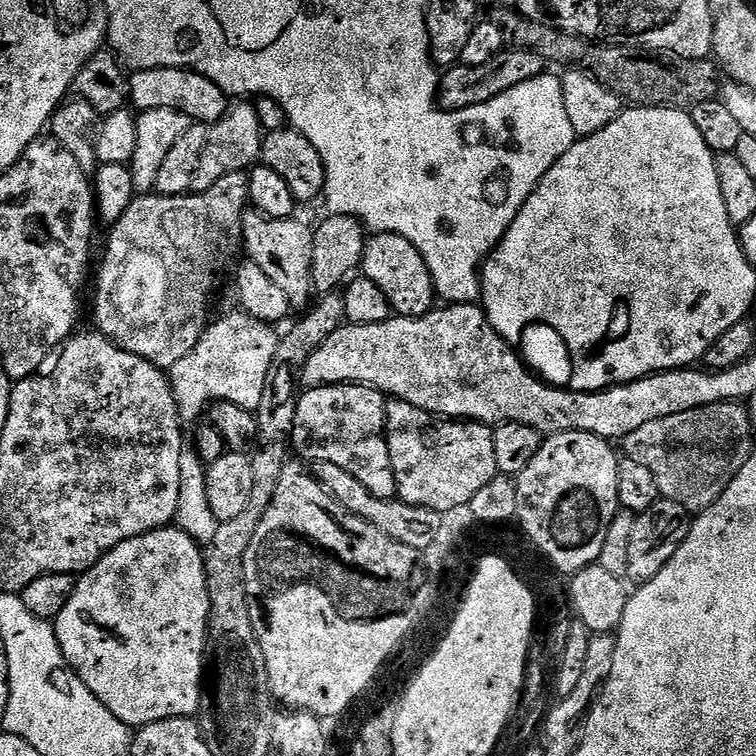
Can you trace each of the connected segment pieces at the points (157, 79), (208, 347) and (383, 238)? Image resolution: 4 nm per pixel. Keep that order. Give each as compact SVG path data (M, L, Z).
M141 68L130 76L130 104L140 112L163 108L174 110L186 114L195 123L211 126L228 112L230 100L223 90L210 82L210 78L188 68Z
M243 310L235 311L221 320L213 319L204 329L198 346L170 370L176 408L185 425L195 425L213 402L229 400L234 406L242 406L251 412L255 412L258 402L262 402L266 374L270 362L274 362L274 350L278 350L280 336L273 325L263 324Z
M382 232L373 235L365 243L362 274L366 278L370 278L370 282L374 282L374 286L382 289L382 294L386 294L386 302L390 302L395 315L425 316L434 307L436 287L430 278L430 270L422 258L422 254L418 254L414 242L410 242L398 234Z

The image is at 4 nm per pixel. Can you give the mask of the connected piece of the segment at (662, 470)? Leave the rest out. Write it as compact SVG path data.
M731 400L718 402L714 406L702 406L698 410L686 410L686 414L674 414L670 418L658 418L658 422L650 422L634 430L634 434L625 436L622 441L623 455L627 459L646 466L650 474L654 474L654 482L658 482L658 490L663 499L678 502L687 512L699 514L707 510L718 497L734 482L738 470L746 466L750 454L754 450L752 444L754 426L748 420L748 410L743 403Z

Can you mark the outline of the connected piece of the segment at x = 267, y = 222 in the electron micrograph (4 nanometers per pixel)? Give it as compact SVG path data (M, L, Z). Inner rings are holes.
M252 210L244 218L243 251L247 259L255 262L286 294L293 309L307 309L314 296L312 287L312 259L314 258L313 229L307 228L300 218L271 220Z

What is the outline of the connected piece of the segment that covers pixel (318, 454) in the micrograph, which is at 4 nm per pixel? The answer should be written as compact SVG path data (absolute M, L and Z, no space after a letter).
M331 384L301 391L292 435L295 455L297 452L297 457L308 462L334 462L346 474L358 478L374 498L397 499L394 466L390 466L390 450L384 437L385 403L383 392L364 384Z

